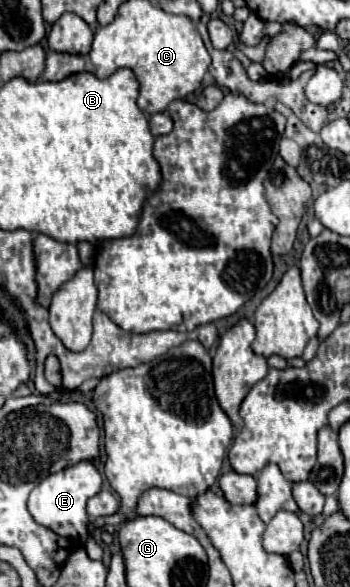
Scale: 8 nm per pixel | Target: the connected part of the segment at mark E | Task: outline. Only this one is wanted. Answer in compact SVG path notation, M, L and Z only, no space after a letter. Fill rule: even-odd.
M80 461L62 469L60 473L48 475L40 485L36 485L28 497L28 511L36 523L52 529L62 537L78 537L80 541L88 539L88 515L86 501L100 491L102 477L90 461Z

